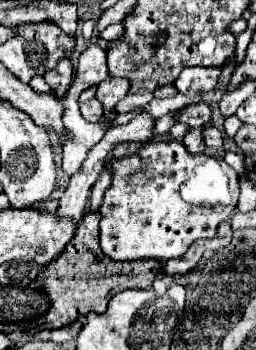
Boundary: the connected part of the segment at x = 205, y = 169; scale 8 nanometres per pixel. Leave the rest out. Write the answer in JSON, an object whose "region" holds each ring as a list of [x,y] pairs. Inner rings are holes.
{"region":[[[150,141],[134,155],[104,161],[104,167],[110,171],[112,183],[100,205],[100,245],[104,255],[112,261],[132,261],[144,257],[160,257],[166,261],[180,257],[196,239],[212,239],[216,235],[216,227],[230,219],[238,203],[240,185],[234,169],[206,153],[194,157],[176,141]]]}

